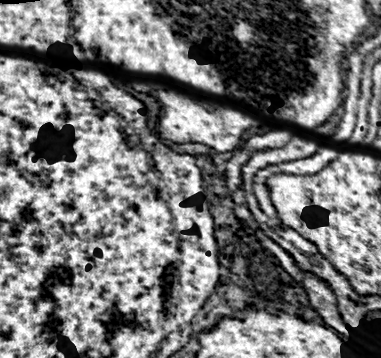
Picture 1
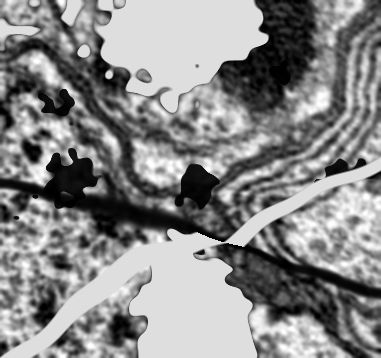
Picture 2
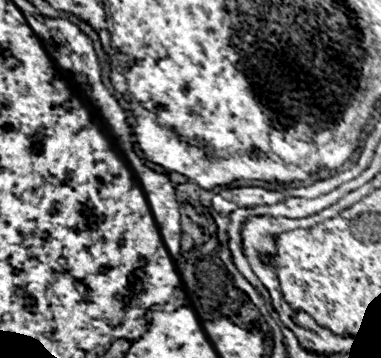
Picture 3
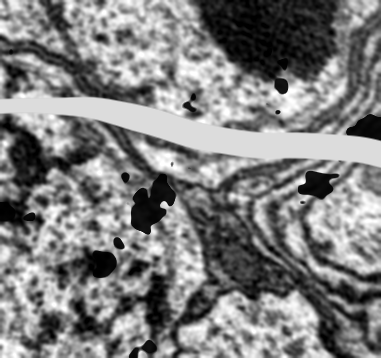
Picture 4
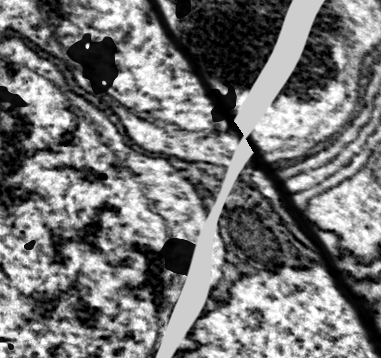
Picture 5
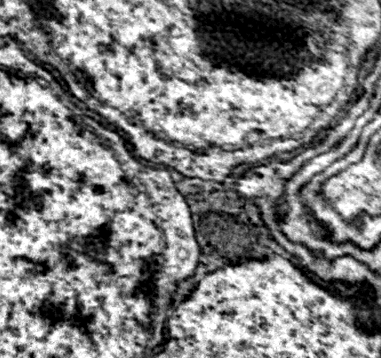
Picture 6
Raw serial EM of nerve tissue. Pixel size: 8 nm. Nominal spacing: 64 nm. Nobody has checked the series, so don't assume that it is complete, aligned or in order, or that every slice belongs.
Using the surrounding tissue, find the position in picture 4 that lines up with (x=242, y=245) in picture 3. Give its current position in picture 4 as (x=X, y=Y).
(x=265, y=231)

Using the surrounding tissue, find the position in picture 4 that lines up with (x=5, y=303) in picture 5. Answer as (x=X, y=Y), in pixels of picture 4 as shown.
(x=9, y=325)

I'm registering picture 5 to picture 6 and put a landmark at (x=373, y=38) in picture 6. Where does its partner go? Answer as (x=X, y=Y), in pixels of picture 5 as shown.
(x=377, y=49)

